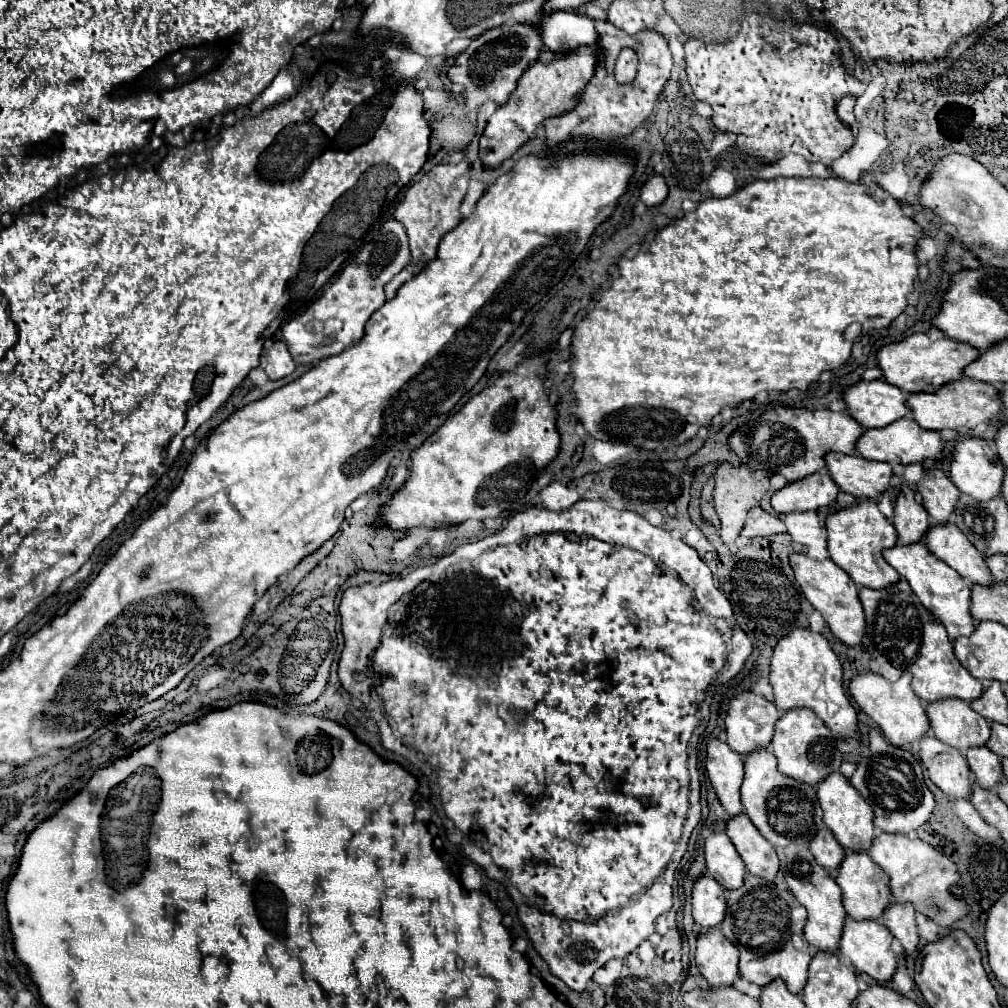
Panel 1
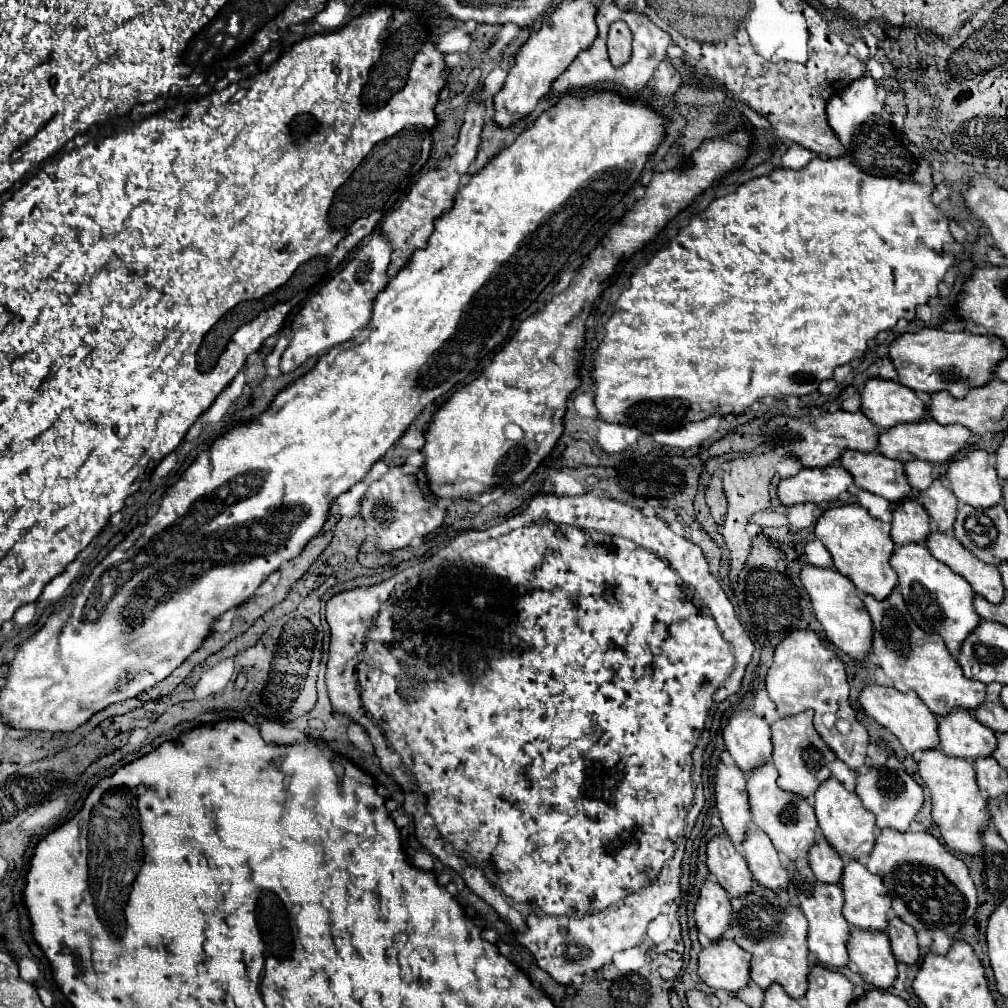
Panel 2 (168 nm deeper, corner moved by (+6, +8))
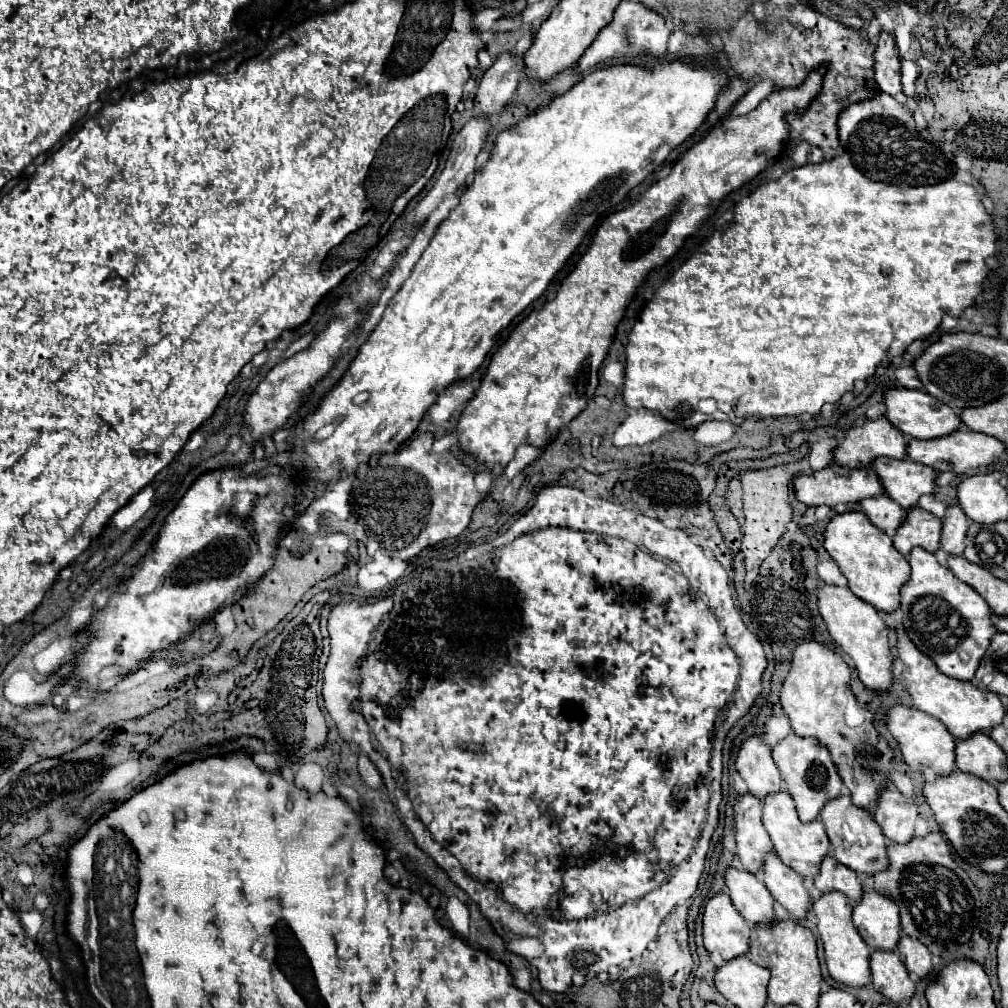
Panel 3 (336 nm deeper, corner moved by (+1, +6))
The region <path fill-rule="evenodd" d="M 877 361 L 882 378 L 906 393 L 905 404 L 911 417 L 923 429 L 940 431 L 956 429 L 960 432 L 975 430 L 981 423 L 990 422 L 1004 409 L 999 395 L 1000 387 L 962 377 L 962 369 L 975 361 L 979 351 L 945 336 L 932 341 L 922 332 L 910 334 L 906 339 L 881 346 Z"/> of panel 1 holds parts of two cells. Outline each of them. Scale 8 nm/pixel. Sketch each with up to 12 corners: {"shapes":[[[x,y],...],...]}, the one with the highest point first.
{"shapes":[[[910,334],[878,350],[882,378],[935,393],[979,356],[947,336]],[[962,377],[906,394],[923,429],[975,430],[1004,409],[1000,387]]]}

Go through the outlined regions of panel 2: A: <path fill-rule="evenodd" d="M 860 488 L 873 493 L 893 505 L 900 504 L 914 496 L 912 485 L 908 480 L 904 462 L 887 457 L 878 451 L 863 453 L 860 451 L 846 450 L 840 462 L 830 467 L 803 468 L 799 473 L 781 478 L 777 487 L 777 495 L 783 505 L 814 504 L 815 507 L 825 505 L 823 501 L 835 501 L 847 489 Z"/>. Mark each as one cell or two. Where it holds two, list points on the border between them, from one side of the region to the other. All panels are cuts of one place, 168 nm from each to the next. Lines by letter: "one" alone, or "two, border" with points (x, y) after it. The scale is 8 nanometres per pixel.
A: two, border (839, 462), (851, 475), (854, 486)

